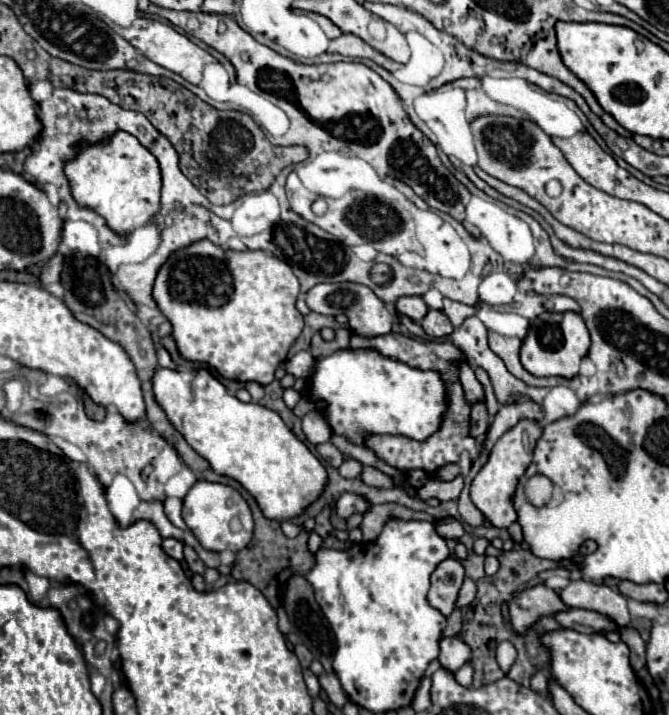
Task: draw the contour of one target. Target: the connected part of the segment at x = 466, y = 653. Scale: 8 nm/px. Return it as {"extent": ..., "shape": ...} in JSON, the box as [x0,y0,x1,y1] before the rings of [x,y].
{"extent":[440,636,472,672],"shape":[[[444,636],[440,640],[440,664],[452,672],[456,672],[462,664],[470,660],[472,648],[458,636]]]}

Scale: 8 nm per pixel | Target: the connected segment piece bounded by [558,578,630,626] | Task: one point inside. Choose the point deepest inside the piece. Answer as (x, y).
(578, 594)

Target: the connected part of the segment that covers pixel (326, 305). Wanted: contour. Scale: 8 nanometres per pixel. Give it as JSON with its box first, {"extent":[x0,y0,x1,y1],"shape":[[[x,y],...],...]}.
{"extent":[306,282,394,336],"shape":[[[342,282],[342,284],[316,284],[306,294],[306,304],[312,312],[324,314],[324,316],[338,316],[346,314],[350,322],[350,330],[360,336],[382,336],[392,330],[394,316],[384,308],[384,302],[376,298],[376,294],[362,284]]]}

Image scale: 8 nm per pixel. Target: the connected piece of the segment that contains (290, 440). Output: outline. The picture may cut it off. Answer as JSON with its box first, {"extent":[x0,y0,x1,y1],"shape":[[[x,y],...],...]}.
{"extent":[152,368,328,520],"shape":[[[158,368],[152,382],[156,402],[172,426],[218,474],[238,480],[256,498],[266,518],[290,520],[322,496],[328,486],[326,468],[274,410],[240,402],[204,368],[192,372]]]}

